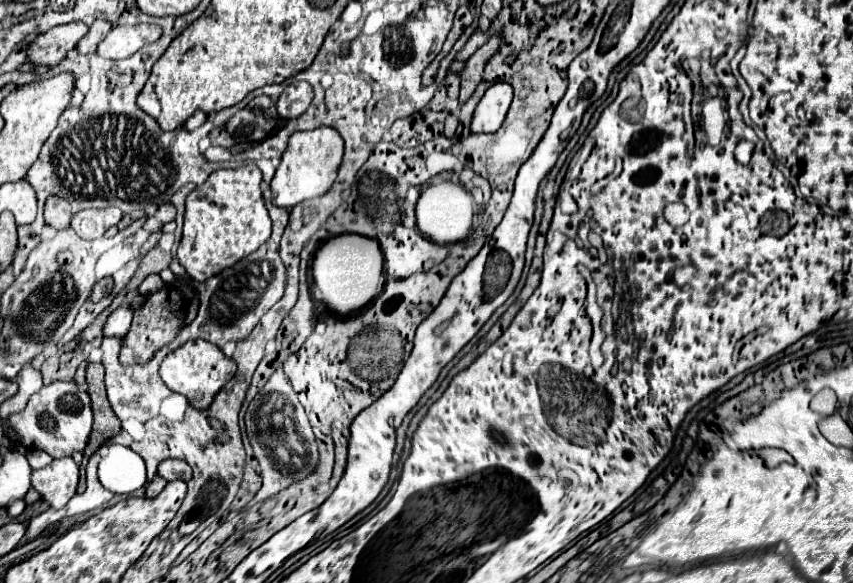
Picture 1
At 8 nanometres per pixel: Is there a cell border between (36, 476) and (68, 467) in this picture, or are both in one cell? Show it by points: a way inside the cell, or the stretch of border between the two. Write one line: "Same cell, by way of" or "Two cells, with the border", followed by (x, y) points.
Same cell, by way of (44, 476)

